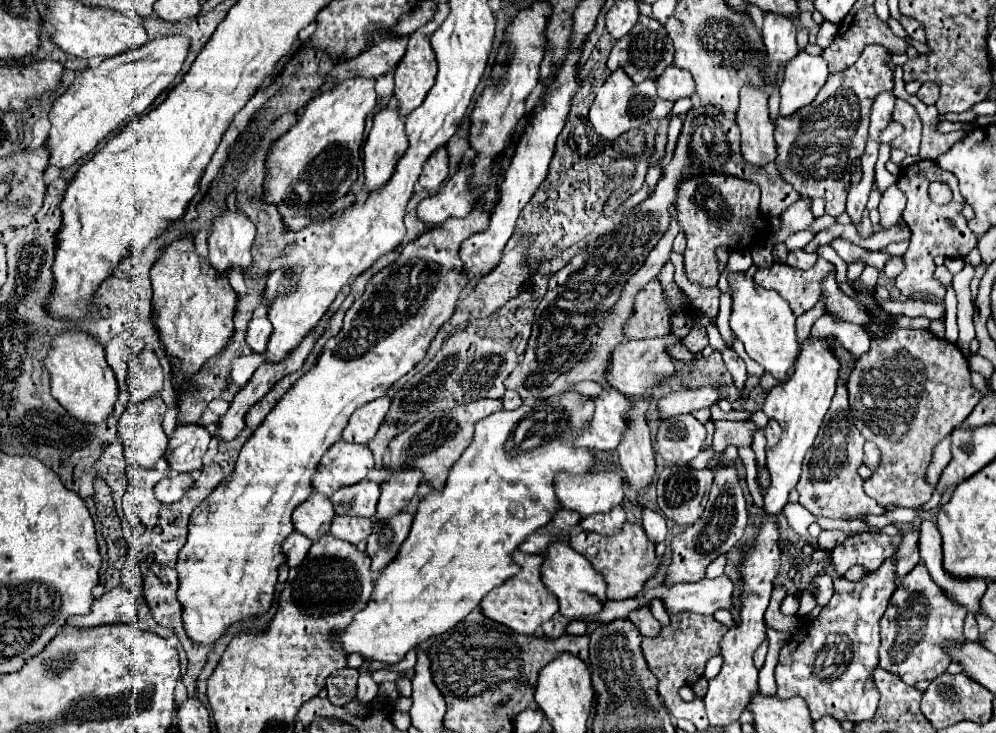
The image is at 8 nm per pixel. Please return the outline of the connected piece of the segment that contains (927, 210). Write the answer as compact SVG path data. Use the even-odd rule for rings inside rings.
M919 160L911 166L907 166L905 170L901 170L903 176L899 178L899 188L907 194L907 208L903 212L903 220L911 230L911 244L909 250L905 252L903 260L905 260L905 268L903 272L895 278L897 288L901 290L901 294L905 298L911 298L915 294L931 294L937 300L943 300L945 296L945 286L935 280L935 256L947 256L947 258L963 258L967 256L973 246L977 244L977 236L969 230L967 220L963 216L963 198L961 192L957 188L957 178L951 172L945 172L937 166L937 162L933 160ZM929 182L947 182L953 190L953 200L947 206L937 206L931 202L929 198Z

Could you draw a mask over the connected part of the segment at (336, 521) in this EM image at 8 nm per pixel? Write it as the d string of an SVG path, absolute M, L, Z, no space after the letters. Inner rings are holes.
M335 516L331 522L331 534L339 540L359 544L371 534L371 520L369 518L349 518L349 516Z

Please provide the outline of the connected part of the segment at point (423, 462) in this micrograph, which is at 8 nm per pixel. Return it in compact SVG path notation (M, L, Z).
M481 398L469 404L461 404L455 406L451 410L435 410L429 416L425 416L423 420L419 420L417 424L413 424L409 430L405 430L401 436L393 438L389 442L389 452L391 452L391 464L389 470L397 470L397 468L421 468L425 474L425 480L431 484L431 488L441 490L447 482L447 474L451 470L451 466L461 458L461 454L465 452L465 448L471 444L473 440L473 426L503 408L503 400L491 400L491 398Z

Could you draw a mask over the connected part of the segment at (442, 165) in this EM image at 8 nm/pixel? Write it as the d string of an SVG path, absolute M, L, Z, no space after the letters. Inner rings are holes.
M441 146L425 162L423 172L419 176L419 186L427 188L427 190L435 190L435 188L439 188L439 184L445 178L447 178L447 150L445 150L445 146Z

